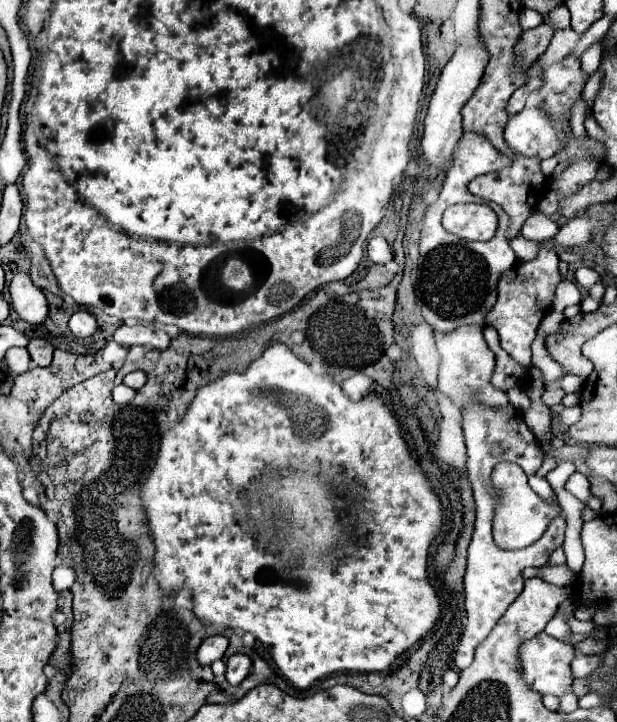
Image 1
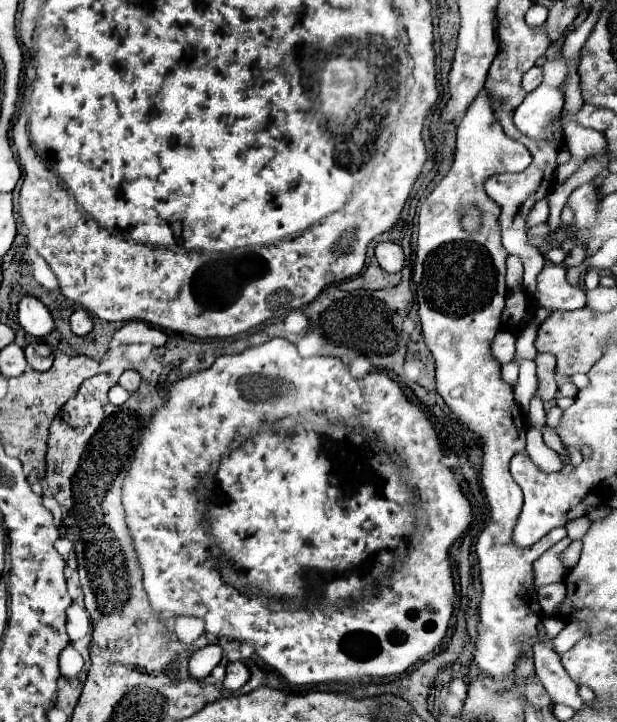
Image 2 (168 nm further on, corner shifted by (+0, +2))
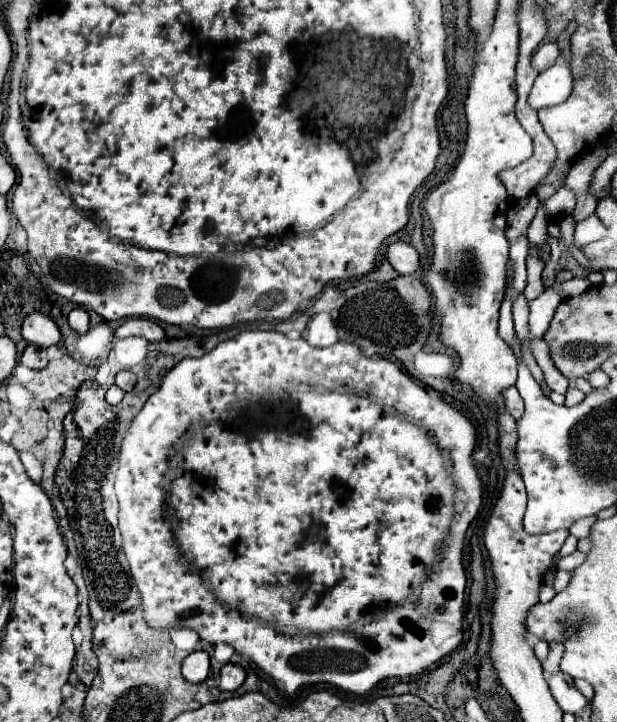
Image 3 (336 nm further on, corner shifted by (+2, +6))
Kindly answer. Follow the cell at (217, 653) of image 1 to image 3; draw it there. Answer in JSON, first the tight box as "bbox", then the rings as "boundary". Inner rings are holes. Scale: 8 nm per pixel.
{"bbox":[182,650,210,684],"boundary":[[[204,650],[188,654],[182,662],[182,676],[192,684],[204,682],[208,678],[208,672],[210,672],[210,656]]]}

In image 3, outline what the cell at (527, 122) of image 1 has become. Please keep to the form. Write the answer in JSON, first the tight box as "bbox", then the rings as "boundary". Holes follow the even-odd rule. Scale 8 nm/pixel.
{"bbox":[528,62,574,110],"boundary":[[[558,62],[550,68],[546,68],[534,82],[534,88],[530,92],[528,104],[536,110],[544,106],[554,106],[562,104],[568,100],[572,92],[574,80],[572,80],[572,70],[568,62]]]}

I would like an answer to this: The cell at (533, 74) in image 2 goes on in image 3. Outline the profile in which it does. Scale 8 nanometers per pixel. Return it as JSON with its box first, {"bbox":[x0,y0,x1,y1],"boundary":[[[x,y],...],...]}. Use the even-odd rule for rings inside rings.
{"bbox":[532,42,560,72],"boundary":[[[544,42],[544,44],[538,48],[538,52],[534,54],[532,64],[534,64],[534,68],[536,68],[538,72],[542,72],[542,70],[546,70],[548,66],[552,66],[552,64],[558,60],[558,56],[560,56],[560,46],[558,46],[558,42]]]}

